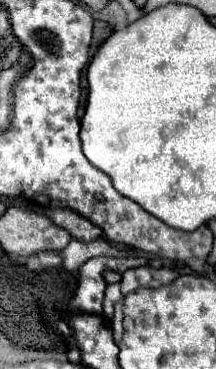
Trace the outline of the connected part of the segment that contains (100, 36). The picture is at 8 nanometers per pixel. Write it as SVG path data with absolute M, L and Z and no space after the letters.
M102 20L94 22L94 38L92 38L92 46L90 46L90 56L96 54L96 50L110 38L110 34L114 32L114 28Z

